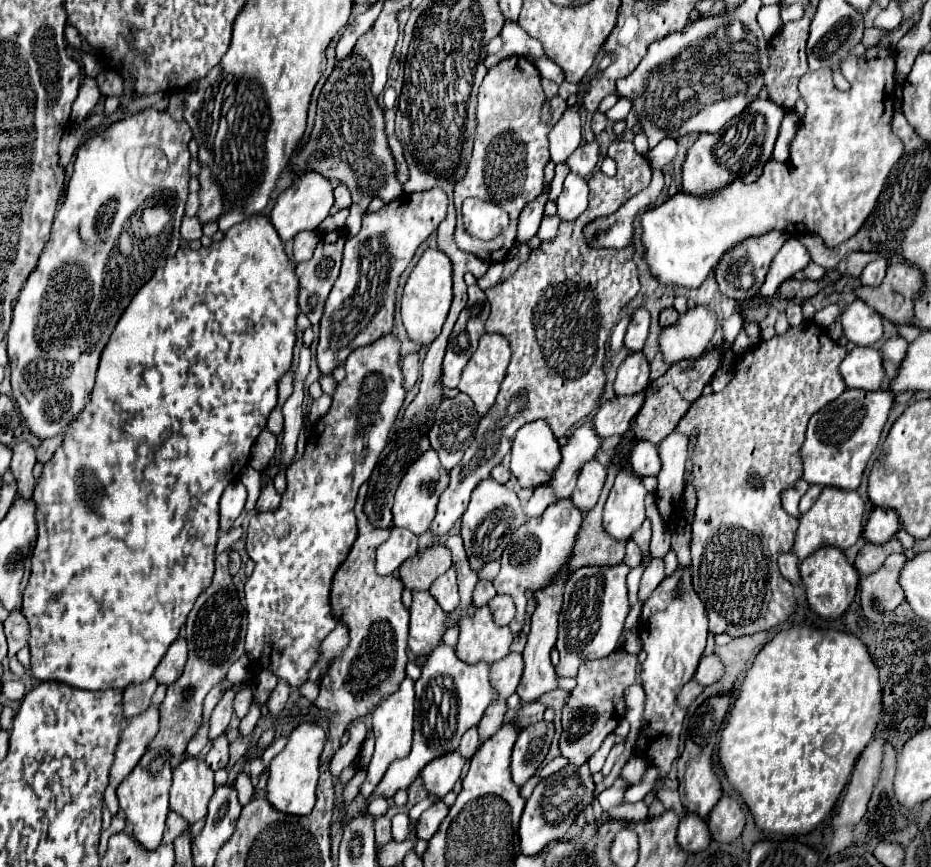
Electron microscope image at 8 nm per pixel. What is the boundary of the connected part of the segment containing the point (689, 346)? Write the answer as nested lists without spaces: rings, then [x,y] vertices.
[[[695,305],[679,315],[677,323],[665,327],[659,337],[659,349],[669,363],[693,359],[705,353],[717,329],[717,313],[709,305]]]

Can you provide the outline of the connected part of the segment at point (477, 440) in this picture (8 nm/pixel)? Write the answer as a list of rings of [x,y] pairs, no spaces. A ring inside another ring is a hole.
[[[613,141],[609,157],[617,161],[617,173],[613,177],[601,171],[591,175],[587,211],[577,221],[561,221],[557,239],[543,241],[509,279],[485,291],[491,305],[485,329],[487,333],[509,337],[513,355],[495,405],[479,421],[473,443],[459,465],[449,471],[449,485],[439,497],[437,515],[431,523],[431,533],[437,537],[447,535],[465,513],[471,491],[511,451],[511,441],[519,427],[543,419],[559,439],[601,403],[607,381],[605,343],[621,309],[639,291],[639,273],[633,261],[633,245],[623,249],[591,249],[581,229],[595,217],[615,213],[615,209],[651,181],[651,165],[645,155],[635,151],[633,143]]]

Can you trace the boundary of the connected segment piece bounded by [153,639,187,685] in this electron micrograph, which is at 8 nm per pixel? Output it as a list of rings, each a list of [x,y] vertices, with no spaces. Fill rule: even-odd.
[[[177,639],[171,647],[169,647],[169,653],[165,653],[165,657],[161,659],[161,665],[157,665],[157,673],[153,677],[157,677],[159,683],[173,683],[183,667],[185,667],[185,661],[187,661],[187,645],[185,645],[185,639]]]

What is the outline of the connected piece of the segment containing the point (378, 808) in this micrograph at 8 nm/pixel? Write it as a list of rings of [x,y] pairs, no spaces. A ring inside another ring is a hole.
[[[375,797],[375,799],[369,803],[367,811],[369,811],[369,815],[373,815],[373,817],[381,817],[381,815],[387,811],[387,801],[385,801],[385,797]]]

